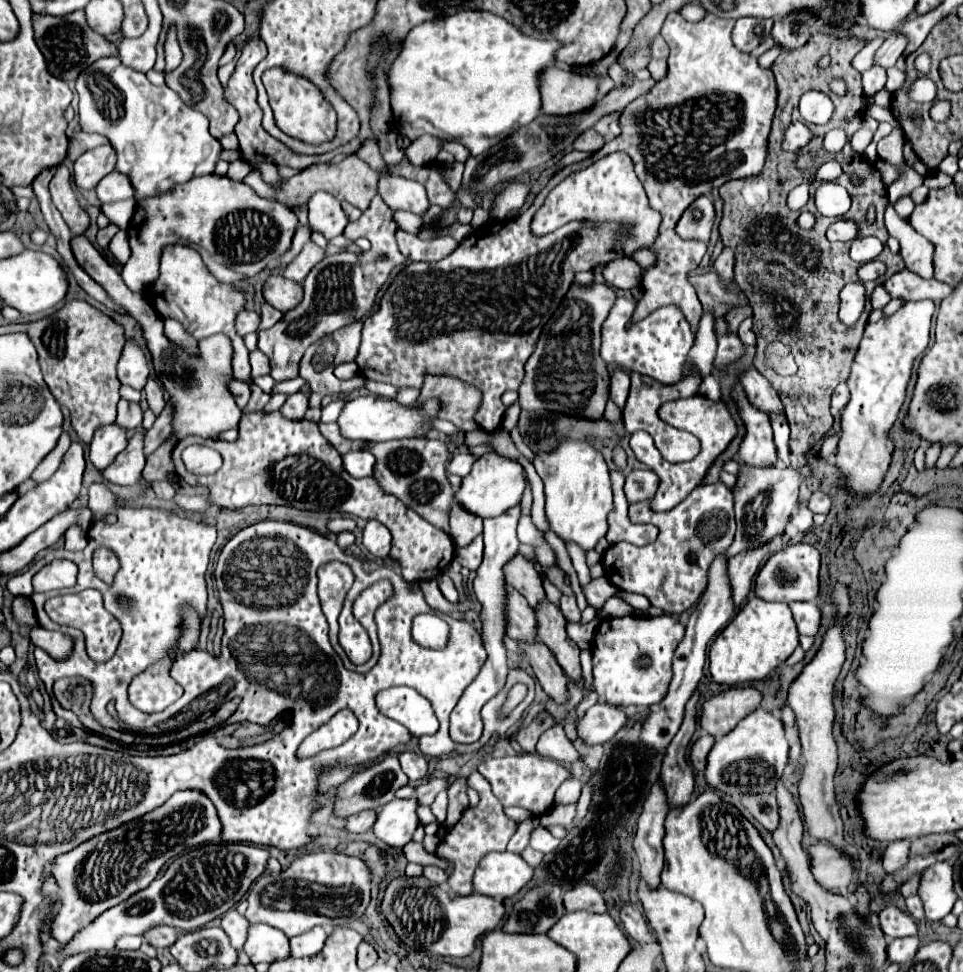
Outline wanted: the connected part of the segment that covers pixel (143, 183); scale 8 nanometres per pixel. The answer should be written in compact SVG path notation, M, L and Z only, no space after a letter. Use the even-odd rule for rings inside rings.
M119 56L95 60L89 68L81 72L75 82L75 90L79 94L81 128L85 132L99 132L111 140L117 152L117 172L129 176L137 202L153 196L163 196L165 192L171 192L177 184L189 182L193 176L213 172L215 162L219 160L221 144L209 134L207 118L201 112L185 106L183 100L171 88L153 86L145 78L145 74L137 74L133 68L123 66Z

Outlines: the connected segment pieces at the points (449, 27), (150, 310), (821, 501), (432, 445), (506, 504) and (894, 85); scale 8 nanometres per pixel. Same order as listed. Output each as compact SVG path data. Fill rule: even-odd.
M465 10L441 20L419 24L409 32L397 60L387 70L393 124L399 134L409 140L435 132L437 138L457 140L463 146L473 148L473 156L477 156L489 150L495 142L513 134L517 128L535 120L541 108L537 76L543 68L553 64L557 48L559 42L523 36L507 20L483 10Z
M75 236L71 240L73 254L79 262L79 266L99 284L105 288L109 298L115 304L121 304L129 316L133 316L141 330L147 344L147 350L151 354L155 376L159 378L165 394L169 396L169 404L173 404L173 432L169 438L175 438L177 442L185 436L201 436L201 438L217 438L221 432L237 428L241 410L233 400L233 394L229 392L229 380L233 380L231 372L231 342L225 334L215 334L205 340L199 340L199 354L189 356L181 346L171 342L163 334L163 320L157 316L157 310L149 304L149 300L143 294L135 294L127 288L127 284L121 280L119 272L97 252L97 248L85 238Z
M813 492L807 506L809 506L809 510L811 510L813 514L827 514L827 512L829 512L829 506L831 506L831 500L829 500L829 496L823 494L823 492Z
M319 424L321 434L331 442L331 446L345 454L349 450L369 450L377 458L375 462L375 480L381 484L383 492L397 496L407 508L413 508L419 516L423 516L433 526L449 532L449 508L453 500L453 490L445 476L445 462L447 462L447 444L441 440L427 440L427 438L413 438L413 440L389 440L381 444L365 444L365 442L351 442L341 438L337 424Z
M485 454L475 460L471 472L463 478L463 484L455 494L455 502L461 504L467 512L473 512L475 516L481 516L481 518L499 516L505 510L517 506L525 490L525 480L521 472L523 472L521 466L509 458L499 454Z
M887 68L887 90L889 92L895 92L901 84L903 84L903 80L905 80L905 74L899 70L899 68Z

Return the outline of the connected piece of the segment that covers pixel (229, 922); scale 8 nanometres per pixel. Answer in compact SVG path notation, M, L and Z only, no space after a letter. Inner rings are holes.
M231 908L229 912L225 912L221 916L221 928L225 930L225 934L229 936L233 948L241 948L245 938L247 938L247 928L249 928L249 922L245 920L245 916L237 914L235 908Z

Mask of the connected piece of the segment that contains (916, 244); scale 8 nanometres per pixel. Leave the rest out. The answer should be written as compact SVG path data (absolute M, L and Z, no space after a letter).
M887 204L885 224L889 234L895 236L901 244L901 256L905 260L905 266L921 274L923 278L933 278L933 244L929 244L925 236L921 236L913 226L901 220L893 204Z

